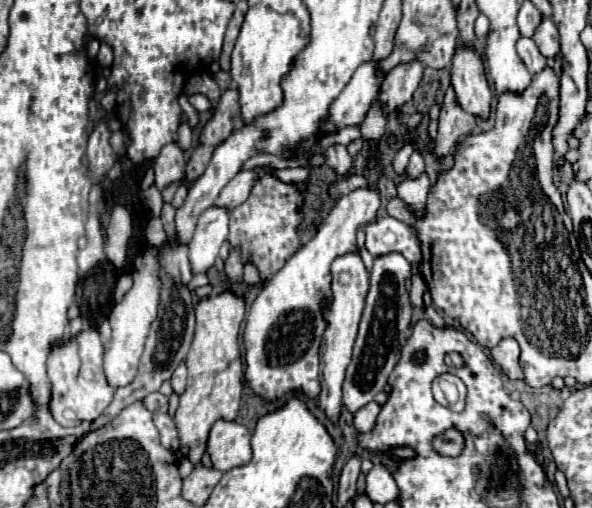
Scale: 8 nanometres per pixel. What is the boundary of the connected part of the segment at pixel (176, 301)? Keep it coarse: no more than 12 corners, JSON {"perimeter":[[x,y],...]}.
{"perimeter":[[161,245],[163,291],[139,373],[93,429],[159,391],[193,339],[187,247]]}

